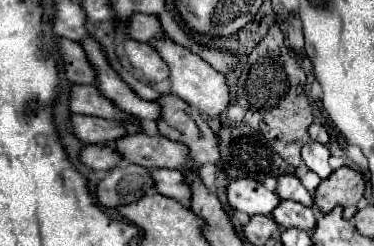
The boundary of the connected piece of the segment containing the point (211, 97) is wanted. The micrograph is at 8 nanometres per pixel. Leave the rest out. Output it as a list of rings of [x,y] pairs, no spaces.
[[[157,40],[157,42],[151,42],[157,52],[165,58],[165,62],[169,64],[169,70],[171,70],[171,90],[175,96],[179,96],[181,100],[185,100],[189,106],[195,106],[203,116],[209,116],[209,118],[219,118],[227,106],[229,106],[229,100],[231,100],[231,94],[229,94],[229,86],[227,86],[227,80],[221,72],[217,72],[213,66],[209,66],[201,56],[193,54],[191,50],[171,42],[171,40]]]

